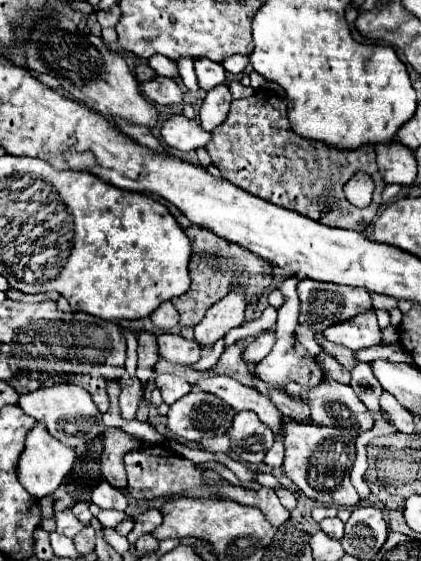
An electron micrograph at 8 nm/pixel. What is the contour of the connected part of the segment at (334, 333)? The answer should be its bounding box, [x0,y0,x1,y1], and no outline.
[324,308,394,350]

